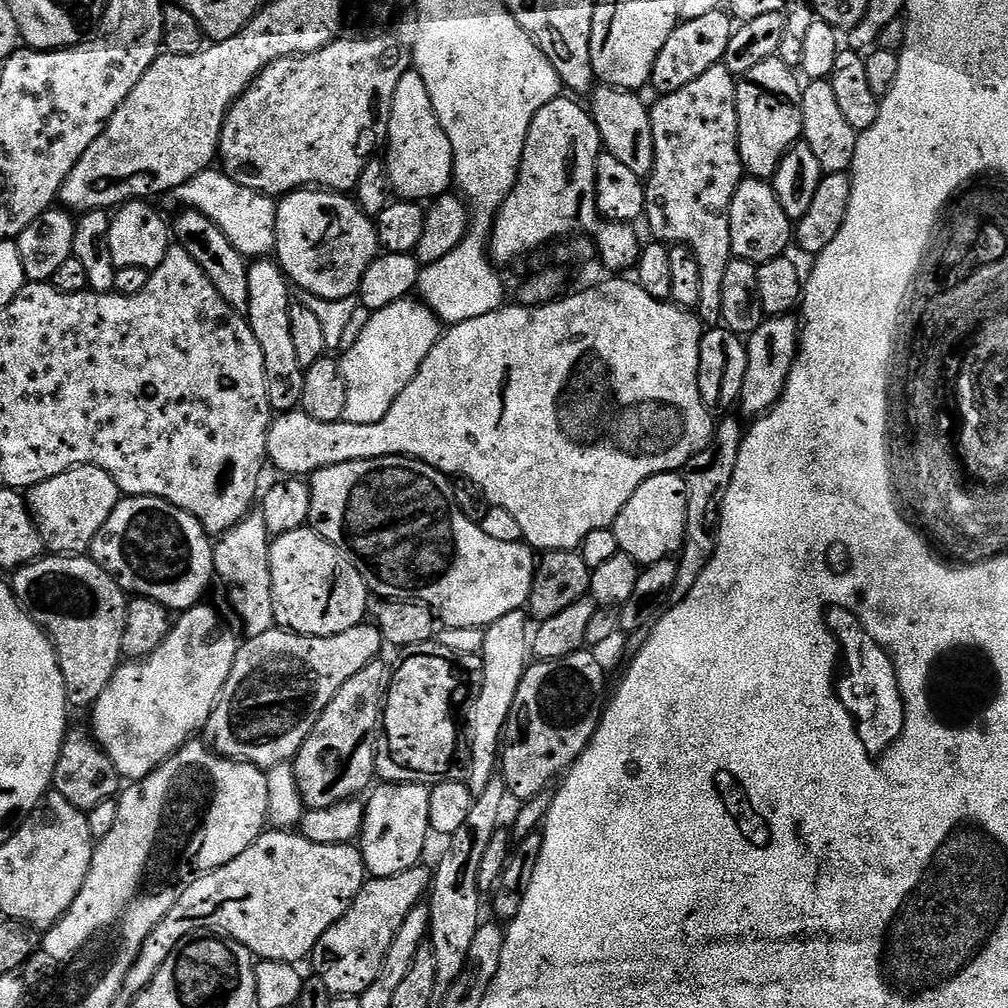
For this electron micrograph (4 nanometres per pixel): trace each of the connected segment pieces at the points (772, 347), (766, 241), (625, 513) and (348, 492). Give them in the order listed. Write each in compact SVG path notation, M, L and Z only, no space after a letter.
M795 315L770 316L760 323L758 330L754 330L752 335L747 337L748 369L741 387L738 408L741 408L748 418L763 416L780 400L790 370L796 361L796 352L800 348L801 331L801 321Z
M756 176L741 180L734 198L730 202L730 246L735 259L745 260L754 265L762 265L789 251L788 243L794 240L794 222L782 210L778 194L771 183Z
M663 472L646 478L646 482L642 482L642 486L638 486L638 490L634 490L634 494L630 494L630 502L626 502L626 506L622 506L616 523L611 527L612 532L618 538L620 551L625 552L635 564L641 566L675 557L684 546L686 522L688 521L687 509L688 487L680 472Z
M383 456L373 460L351 460L342 462L338 466L320 468L313 472L310 477L310 487L312 497L310 498L310 518L307 527L317 532L322 539L337 548L346 549L347 559L362 574L362 578L368 584L373 593L376 592L385 601L390 600L418 600L432 609L436 613L436 619L445 629L447 628L481 628L488 629L498 618L506 618L506 614L521 611L532 597L532 587L536 581L537 557L531 547L523 543L500 542L495 538L490 538L480 529L479 524L470 522L462 510L458 510L456 505L456 495L452 489L453 481L437 468L431 468L426 462L413 460L411 456Z

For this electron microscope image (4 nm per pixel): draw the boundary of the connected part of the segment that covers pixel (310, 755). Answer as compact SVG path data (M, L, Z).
M377 658L358 670L358 674L354 674L338 694L334 694L330 706L326 706L304 745L296 751L296 785L305 809L329 808L369 791L376 776L376 753L382 740L384 704L388 701L388 687L392 684L394 671L393 665L382 661Z

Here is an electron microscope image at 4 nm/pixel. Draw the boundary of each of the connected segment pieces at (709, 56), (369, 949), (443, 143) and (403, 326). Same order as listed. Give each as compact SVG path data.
M720 8L710 10L710 14L702 18L690 18L677 24L674 34L666 38L666 46L662 46L662 54L658 54L658 62L654 62L650 87L660 96L665 96L674 94L674 90L682 90L682 86L690 86L694 78L702 78L706 70L723 61L733 31L733 17Z
M424 866L411 868L390 878L369 879L356 901L350 906L350 910L346 910L343 918L334 926L330 926L326 934L322 934L318 946L312 952L310 964L316 967L315 979L326 982L326 990L333 996L361 996L370 986L370 982L378 978L382 970L382 962L390 950L390 942L394 942L394 934L402 930L402 922L406 922L406 916L414 910L414 906L425 899L431 882L432 872L424 869Z
M409 70L402 82L398 82L398 90L394 90L387 148L388 179L399 199L432 202L453 187L450 138L446 138L446 130L442 130L438 114L434 114L430 94L426 94L426 82L422 82L415 70Z
M416 298L394 302L384 309L373 311L364 329L340 360L340 369L346 378L346 414L352 424L382 422L390 414L390 406L410 386L418 366L426 362L426 354L442 335L442 321Z

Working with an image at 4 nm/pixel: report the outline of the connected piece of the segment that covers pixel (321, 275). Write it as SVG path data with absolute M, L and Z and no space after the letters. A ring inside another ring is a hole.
M301 190L289 192L277 203L275 259L284 269L284 275L300 292L331 300L356 296L363 275L381 251L373 217L360 209L359 203L320 204L320 196L321 193L316 190Z

